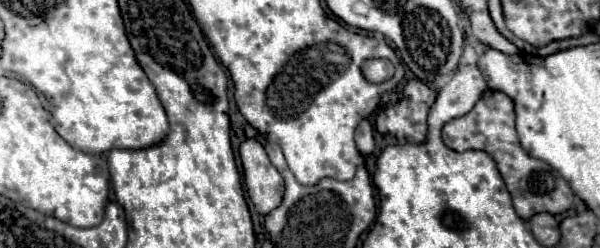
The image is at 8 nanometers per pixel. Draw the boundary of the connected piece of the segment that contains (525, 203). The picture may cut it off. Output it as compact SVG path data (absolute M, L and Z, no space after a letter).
M492 89L484 91L484 95L480 97L480 101L474 105L470 113L444 125L442 139L454 151L480 149L492 155L506 183L506 189L512 195L514 209L520 215L520 219L528 221L536 213L560 215L572 207L574 193L568 187L568 183L560 177L560 173L554 171L548 163L532 159L520 147L520 141L516 137L516 127L514 127L514 101L508 95L500 91L492 91Z

